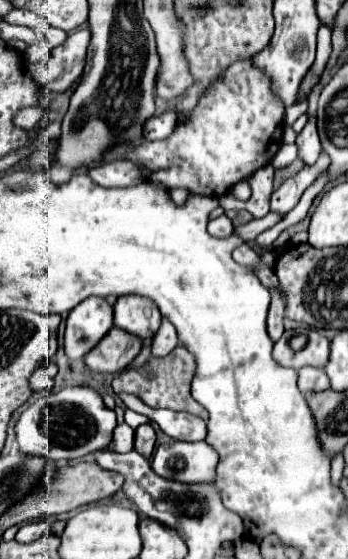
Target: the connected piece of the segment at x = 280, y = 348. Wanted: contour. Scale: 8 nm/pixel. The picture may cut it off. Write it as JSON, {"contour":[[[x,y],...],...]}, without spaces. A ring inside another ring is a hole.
{"contour":[[[295,329],[285,331],[273,347],[273,359],[295,371],[305,365],[325,367],[329,361],[329,339],[315,329],[305,329],[301,333]]]}

